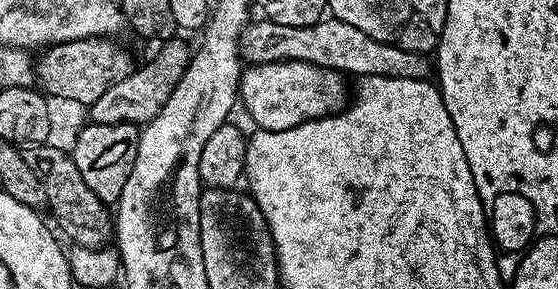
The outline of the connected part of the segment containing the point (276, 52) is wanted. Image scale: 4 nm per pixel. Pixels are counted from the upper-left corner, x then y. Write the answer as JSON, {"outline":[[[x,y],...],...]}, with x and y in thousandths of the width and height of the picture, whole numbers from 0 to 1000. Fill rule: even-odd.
{"outline":[[[582,59],[559,90],[509,90],[462,66],[444,83],[430,121],[432,208],[446,228],[538,208],[591,235],[609,256],[640,270],[656,263],[715,266],[729,277],[767,273],[774,253],[772,201],[720,170],[715,152],[667,135],[616,73]]]}

